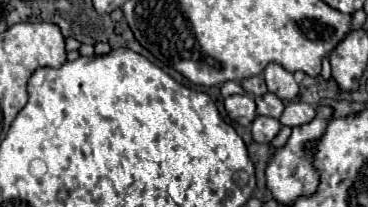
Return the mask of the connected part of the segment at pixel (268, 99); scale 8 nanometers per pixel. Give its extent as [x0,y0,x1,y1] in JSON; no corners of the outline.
[255,92,285,118]

